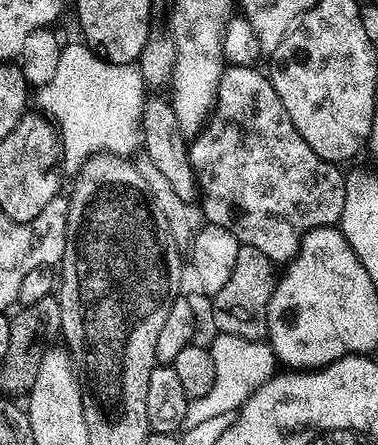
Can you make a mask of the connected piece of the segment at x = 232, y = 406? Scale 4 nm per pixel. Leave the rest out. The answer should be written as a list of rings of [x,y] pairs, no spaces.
[[[217,333],[216,343],[211,343],[210,349],[214,360],[214,388],[206,392],[206,396],[191,399],[186,408],[183,429],[194,428],[196,424],[205,423],[214,416],[223,413],[237,412],[244,405],[251,394],[258,389],[263,382],[269,382],[278,370],[278,359],[267,341],[251,342],[238,336]]]

